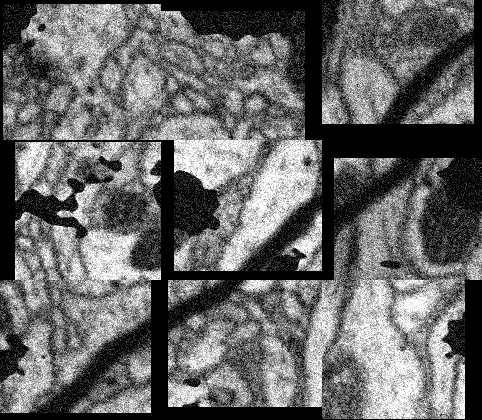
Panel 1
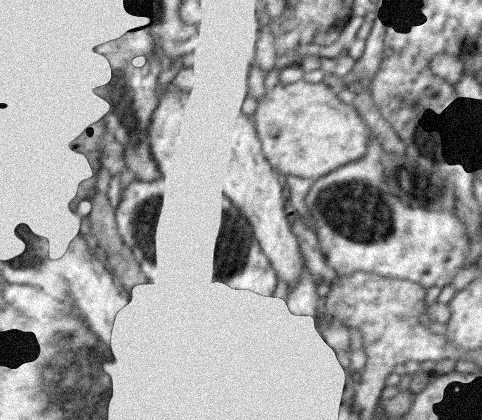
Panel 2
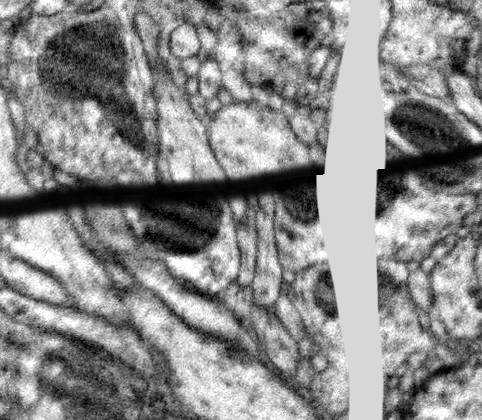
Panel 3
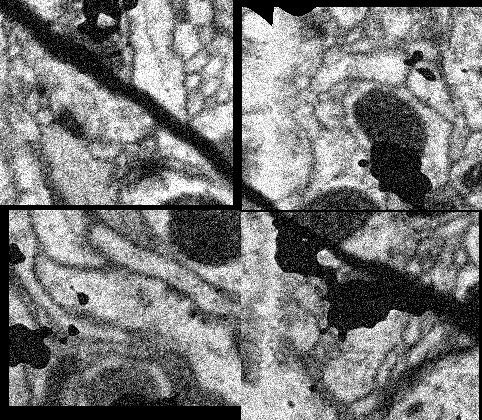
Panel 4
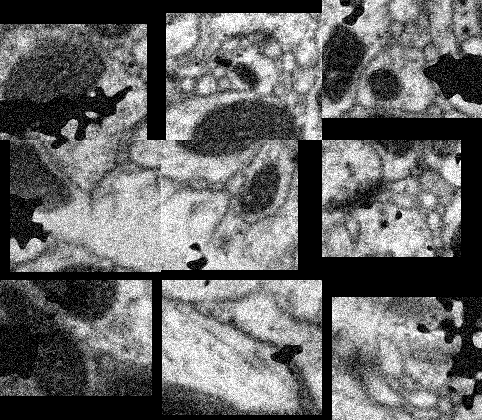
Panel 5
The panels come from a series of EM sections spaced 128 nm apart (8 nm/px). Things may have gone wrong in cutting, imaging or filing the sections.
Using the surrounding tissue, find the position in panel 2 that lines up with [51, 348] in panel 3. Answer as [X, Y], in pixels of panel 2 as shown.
[54, 352]

